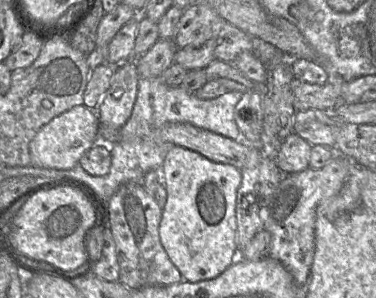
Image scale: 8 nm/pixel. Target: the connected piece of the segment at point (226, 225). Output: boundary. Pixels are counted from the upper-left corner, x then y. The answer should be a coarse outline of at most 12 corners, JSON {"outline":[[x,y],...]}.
{"outline":[[173,146],[159,238],[182,279],[238,257],[241,170]]}

